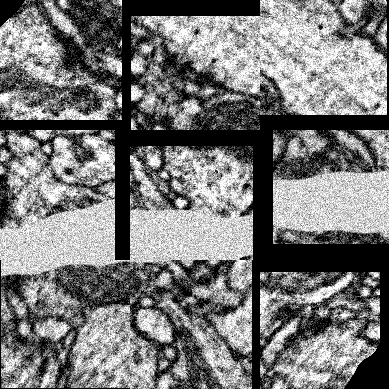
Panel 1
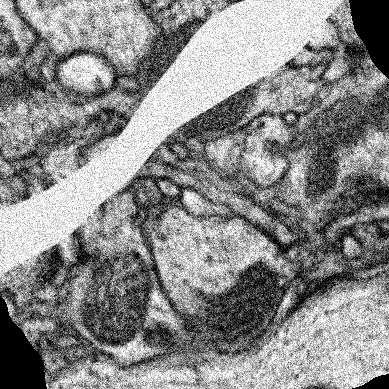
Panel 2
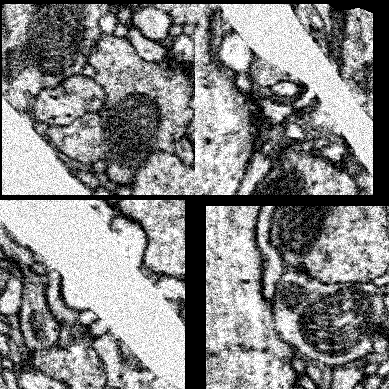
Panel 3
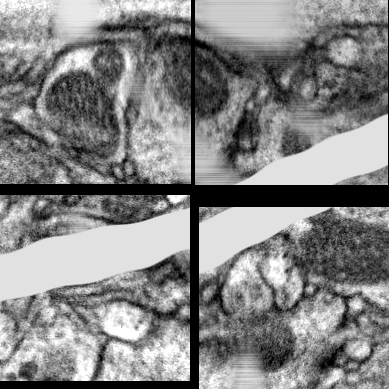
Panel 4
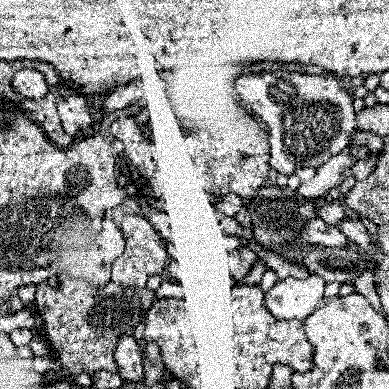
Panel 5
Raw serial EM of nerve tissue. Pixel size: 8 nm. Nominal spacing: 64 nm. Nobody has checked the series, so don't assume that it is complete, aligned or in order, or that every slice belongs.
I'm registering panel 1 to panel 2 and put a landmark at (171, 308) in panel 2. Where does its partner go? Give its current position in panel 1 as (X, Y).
(293, 136)

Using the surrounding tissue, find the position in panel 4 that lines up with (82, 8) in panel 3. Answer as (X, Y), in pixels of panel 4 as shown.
(373, 277)

